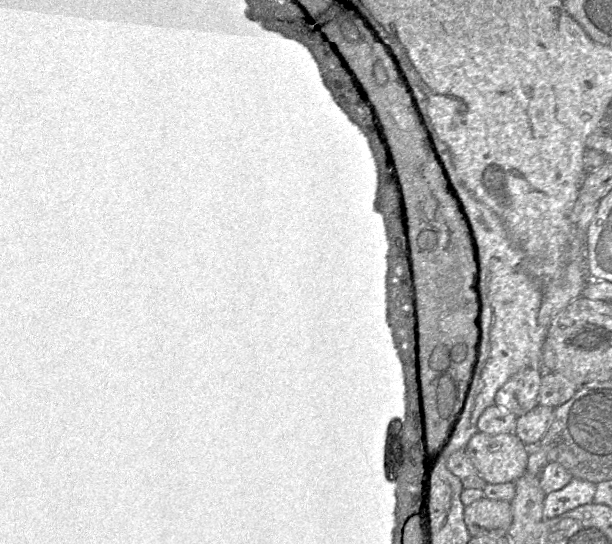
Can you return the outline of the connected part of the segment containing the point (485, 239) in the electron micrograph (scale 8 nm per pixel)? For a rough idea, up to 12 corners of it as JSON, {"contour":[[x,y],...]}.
{"contour":[[427,129],[471,231],[479,358],[456,432],[465,450],[514,374],[541,368],[544,286],[504,222]]}

